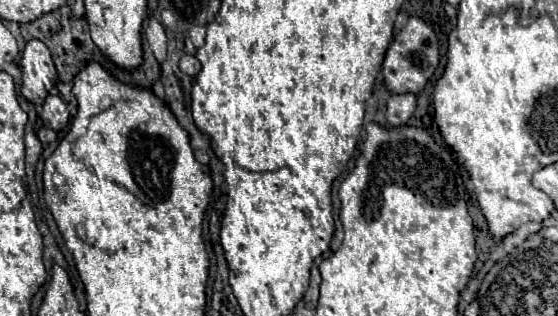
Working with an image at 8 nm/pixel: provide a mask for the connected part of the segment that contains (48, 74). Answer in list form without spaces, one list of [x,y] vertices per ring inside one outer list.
[[[31,40],[25,46],[23,56],[21,56],[21,72],[23,72],[21,94],[29,102],[41,106],[57,80],[55,64],[43,42]]]

